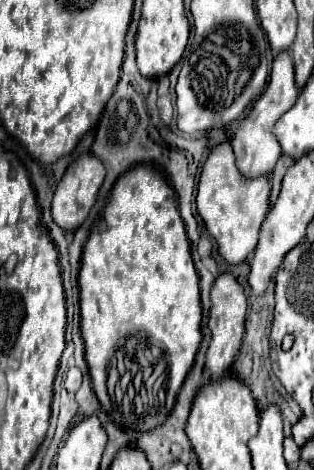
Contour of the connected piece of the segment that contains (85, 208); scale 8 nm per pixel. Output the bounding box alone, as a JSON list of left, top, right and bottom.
[51,153,105,231]

